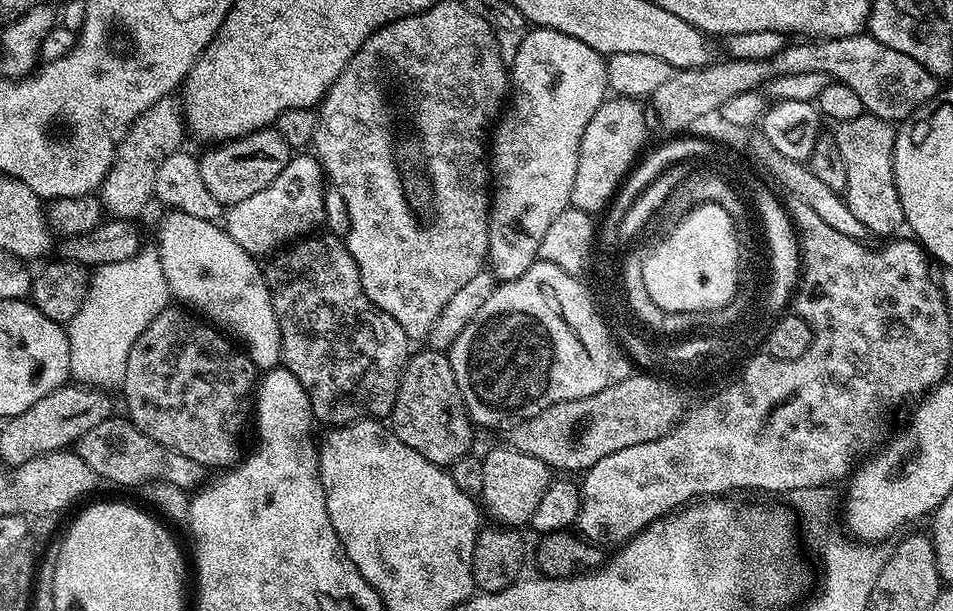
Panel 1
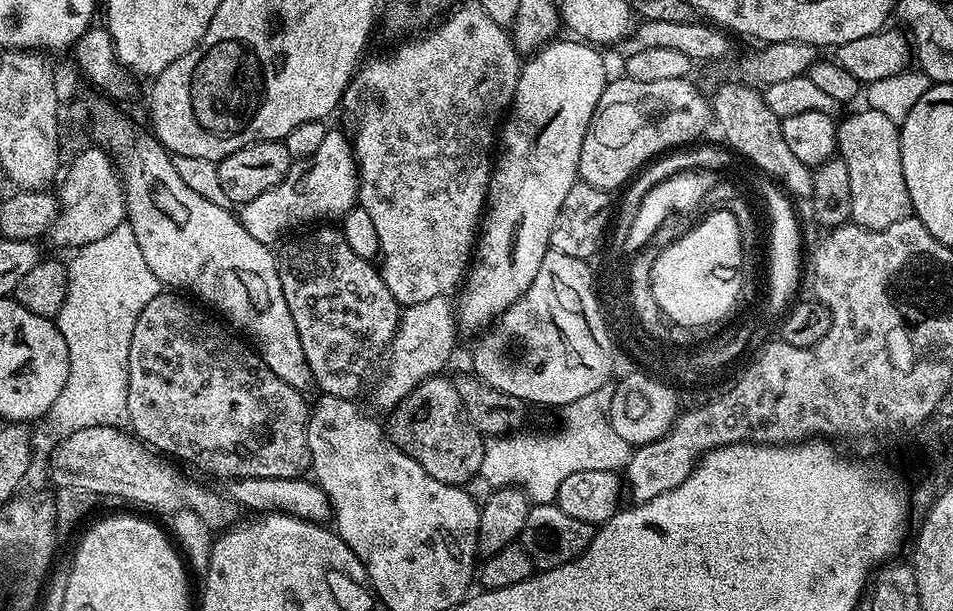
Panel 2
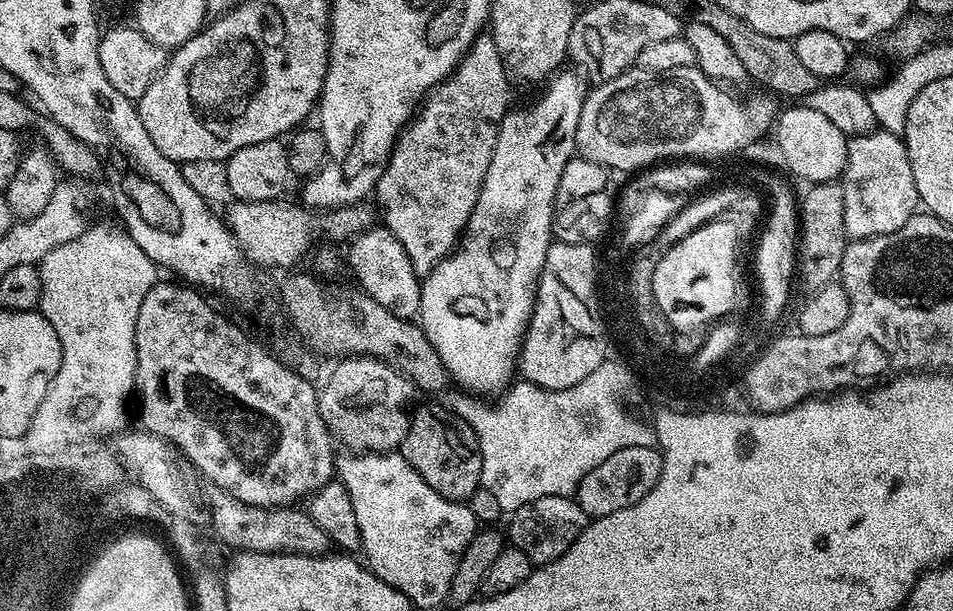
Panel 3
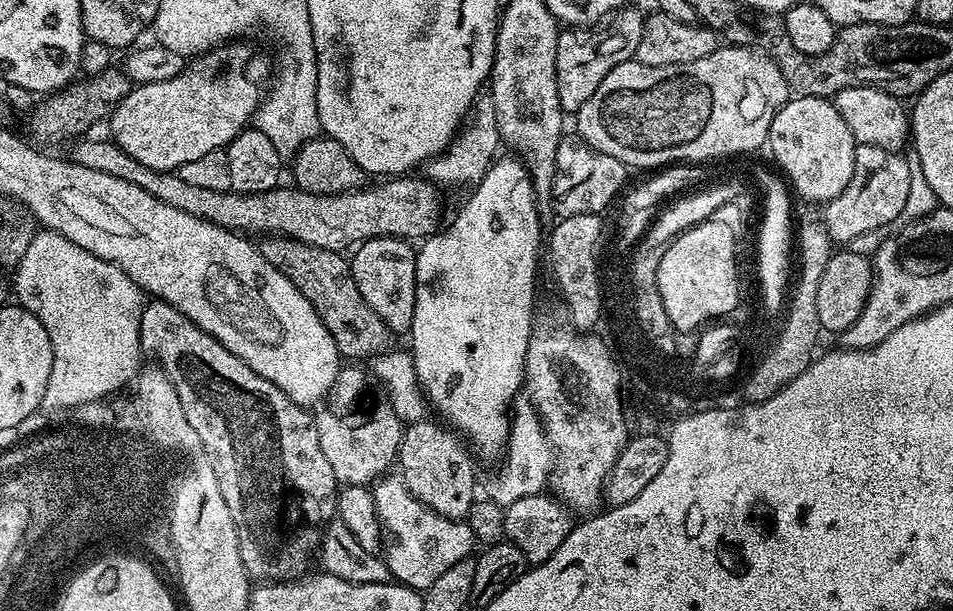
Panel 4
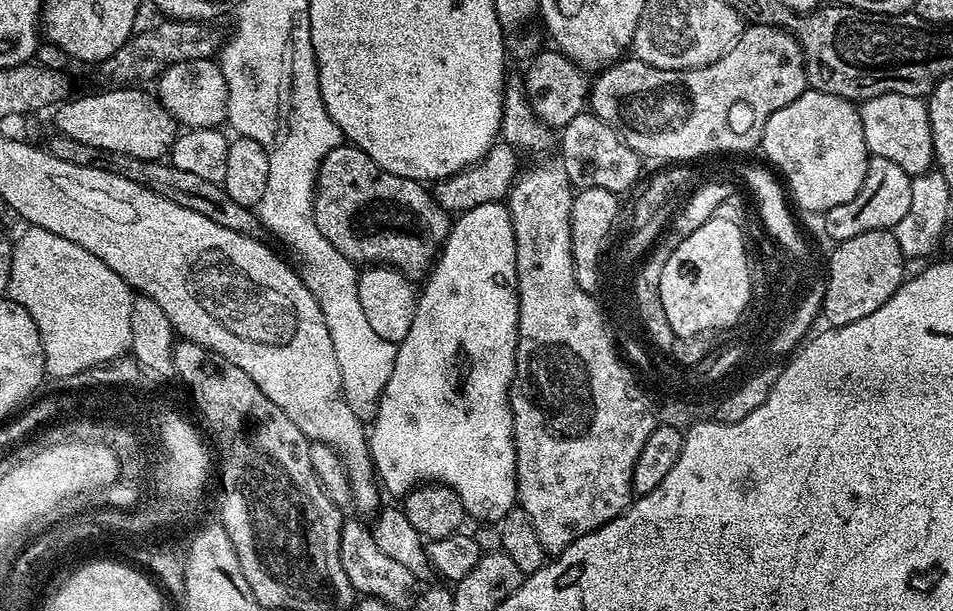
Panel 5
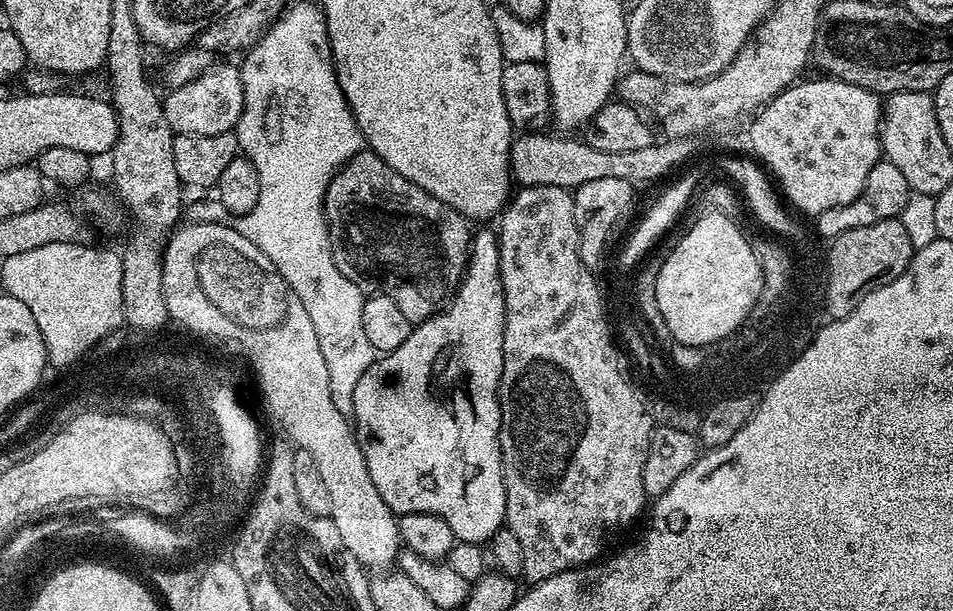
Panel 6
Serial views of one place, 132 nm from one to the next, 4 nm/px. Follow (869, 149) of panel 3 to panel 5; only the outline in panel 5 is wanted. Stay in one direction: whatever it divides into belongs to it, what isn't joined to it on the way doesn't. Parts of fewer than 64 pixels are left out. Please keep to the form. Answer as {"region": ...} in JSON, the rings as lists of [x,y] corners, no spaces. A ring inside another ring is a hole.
{"region":[[[872,156],[858,194],[854,194],[850,202],[842,202],[842,206],[834,206],[829,212],[823,213],[825,234],[832,242],[839,242],[846,238],[855,238],[858,234],[866,234],[866,230],[892,230],[909,209],[912,179],[913,177],[906,174],[906,170],[902,170],[902,166],[890,162],[890,158]]]}

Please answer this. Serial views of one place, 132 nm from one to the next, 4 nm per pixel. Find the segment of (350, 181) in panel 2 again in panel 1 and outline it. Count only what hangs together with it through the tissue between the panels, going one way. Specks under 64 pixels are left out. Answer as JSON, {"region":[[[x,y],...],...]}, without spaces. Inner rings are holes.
{"region":[[[293,155],[282,170],[282,174],[278,174],[278,178],[274,178],[274,182],[266,186],[266,190],[258,190],[258,194],[250,194],[250,198],[242,198],[242,202],[227,209],[222,220],[223,227],[230,234],[230,238],[234,238],[238,246],[242,246],[242,250],[246,250],[251,256],[263,258],[267,252],[275,253],[281,246],[311,233],[308,231],[316,223],[319,225],[323,221],[322,193],[325,188],[324,169],[315,155]]]}

